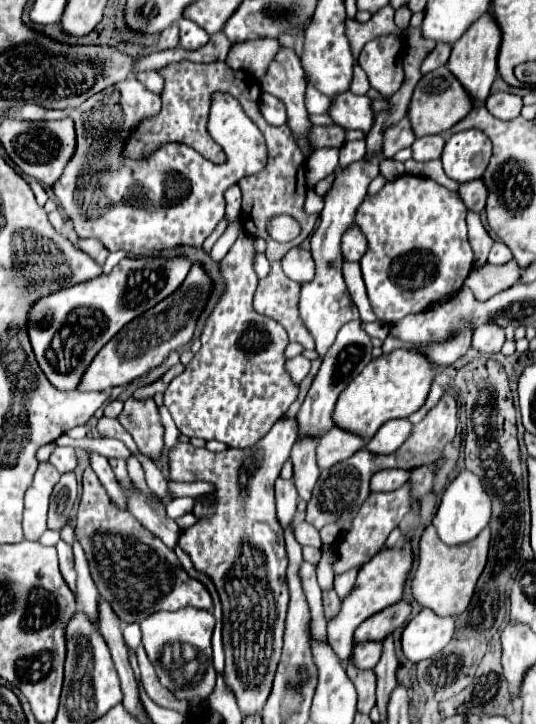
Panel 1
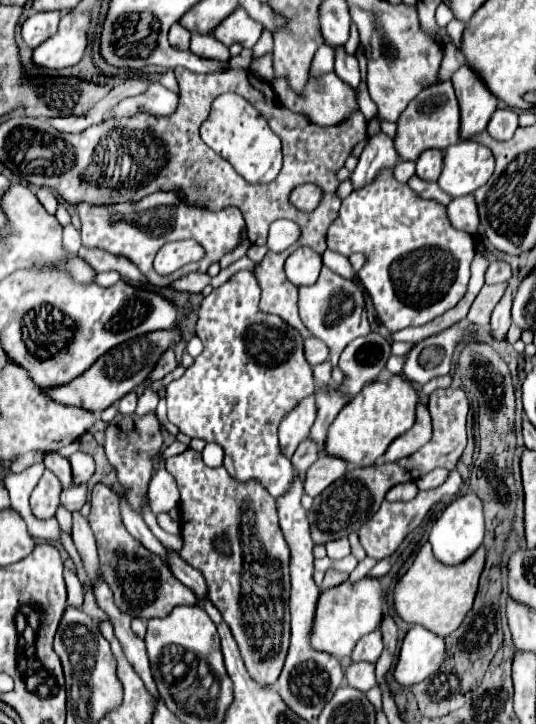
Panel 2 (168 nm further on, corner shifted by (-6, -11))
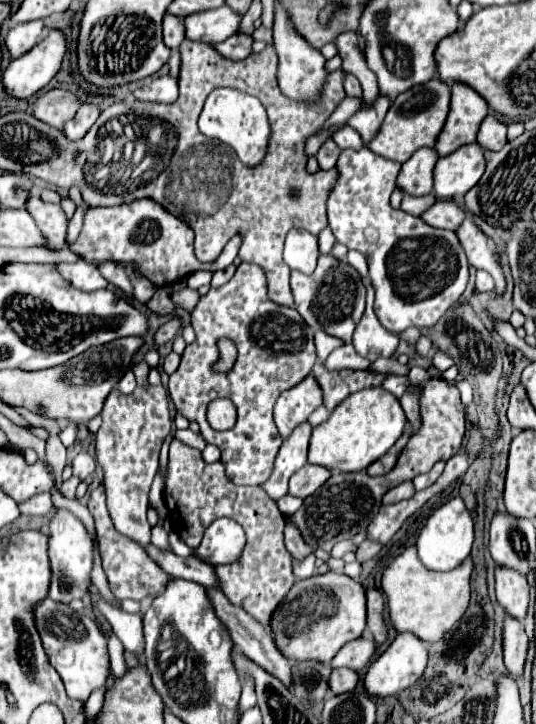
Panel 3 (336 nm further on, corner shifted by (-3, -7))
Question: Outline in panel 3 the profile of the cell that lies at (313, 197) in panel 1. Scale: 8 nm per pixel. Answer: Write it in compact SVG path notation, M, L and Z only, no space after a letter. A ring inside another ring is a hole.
M348 125L342 127L342 129L338 129L338 131L332 135L332 139L336 141L336 145L338 145L340 149L362 149L362 147L364 147L360 133L358 133L356 129L348 127Z

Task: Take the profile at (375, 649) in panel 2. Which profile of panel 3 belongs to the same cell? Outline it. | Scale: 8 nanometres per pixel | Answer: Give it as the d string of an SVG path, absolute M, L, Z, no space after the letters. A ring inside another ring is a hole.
M364 635L352 643L346 643L338 653L336 657L332 659L332 667L338 669L338 667L346 667L346 669L352 669L356 673L360 673L370 657L374 655L374 649L376 649L376 643L370 635Z

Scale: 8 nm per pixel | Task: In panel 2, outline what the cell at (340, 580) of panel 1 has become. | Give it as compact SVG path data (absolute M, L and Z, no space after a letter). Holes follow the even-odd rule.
M365 557L363 561L359 561L359 565L355 567L355 571L349 575L349 581L359 581L359 579L363 579L373 567L375 567L375 559L371 559L371 557Z

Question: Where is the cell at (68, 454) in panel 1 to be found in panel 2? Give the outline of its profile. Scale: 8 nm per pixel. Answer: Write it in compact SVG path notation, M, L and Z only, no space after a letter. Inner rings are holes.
M77 451L69 457L69 463L71 463L71 471L73 471L73 483L79 485L79 483L87 483L95 471L95 463L93 463L93 457Z

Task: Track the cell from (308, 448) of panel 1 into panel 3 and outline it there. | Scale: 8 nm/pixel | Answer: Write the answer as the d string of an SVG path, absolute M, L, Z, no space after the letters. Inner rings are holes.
M316 363L312 369L312 375L318 379L322 393L324 393L324 405L328 411L332 411L340 401L344 401L348 395L368 389L368 387L380 387L384 381L384 373L374 373L370 369L366 371L354 371L354 369L336 369L330 371L324 363Z

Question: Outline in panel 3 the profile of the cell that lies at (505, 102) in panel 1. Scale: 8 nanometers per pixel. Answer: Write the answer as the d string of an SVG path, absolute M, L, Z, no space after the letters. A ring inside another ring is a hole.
M488 115L478 129L476 143L488 151L500 151L506 145L506 125L496 115Z

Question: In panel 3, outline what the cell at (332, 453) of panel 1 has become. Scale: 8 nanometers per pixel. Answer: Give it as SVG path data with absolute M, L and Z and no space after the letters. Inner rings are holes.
M304 465L300 471L296 471L290 477L290 487L288 487L288 495L306 499L308 495L312 495L326 479L330 477L330 471L324 467L316 467L316 465Z

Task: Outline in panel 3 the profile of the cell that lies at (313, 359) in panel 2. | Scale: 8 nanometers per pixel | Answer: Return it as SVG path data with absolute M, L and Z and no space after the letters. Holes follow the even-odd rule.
M316 331L316 337L314 337L314 343L316 343L316 351L318 351L318 361L324 361L336 347L342 347L344 341L342 339L336 339L324 331Z

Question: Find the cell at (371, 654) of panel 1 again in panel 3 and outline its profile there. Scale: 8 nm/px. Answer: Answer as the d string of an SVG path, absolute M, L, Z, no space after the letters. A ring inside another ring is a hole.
M332 669L330 677L328 677L328 687L334 695L354 691L356 683L358 683L358 675L354 671L348 671L348 669Z

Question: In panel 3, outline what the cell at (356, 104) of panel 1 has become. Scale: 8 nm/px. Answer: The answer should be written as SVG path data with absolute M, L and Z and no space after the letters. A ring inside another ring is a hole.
M274 1L274 49L278 53L278 83L284 95L296 101L316 101L320 97L320 89L324 85L324 79L328 77L328 71L324 69L324 55L320 49L312 47L294 27L292 21L288 19L288 11L284 5Z

